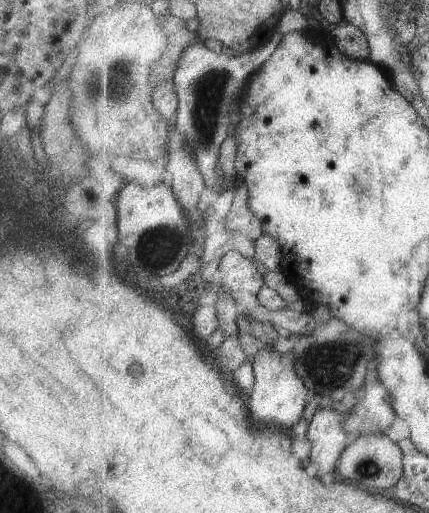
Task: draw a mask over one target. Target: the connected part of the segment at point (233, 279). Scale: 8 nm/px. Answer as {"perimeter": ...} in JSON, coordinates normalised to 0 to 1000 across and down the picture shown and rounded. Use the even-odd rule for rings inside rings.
{"perimeter":[[[538,489],[522,499],[506,550],[513,558],[527,558],[538,569],[580,569],[597,577],[622,558],[622,544],[601,526],[597,511],[552,489]]]}

